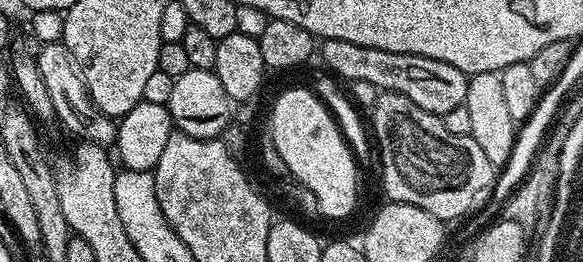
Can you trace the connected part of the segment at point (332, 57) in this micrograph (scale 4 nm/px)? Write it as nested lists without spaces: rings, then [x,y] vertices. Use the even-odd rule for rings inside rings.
[[[335,39],[321,40],[320,55],[321,51],[323,65],[332,74],[346,79],[347,84],[368,81],[369,84],[378,87],[379,92],[400,93],[404,97],[408,97],[408,101],[412,101],[412,105],[439,117],[465,104],[468,93],[468,77],[460,69],[456,69],[456,65],[448,65],[444,61],[436,61],[432,57],[420,57],[408,53],[388,53],[388,49],[368,49],[368,45],[352,45],[352,41],[336,41]]]

